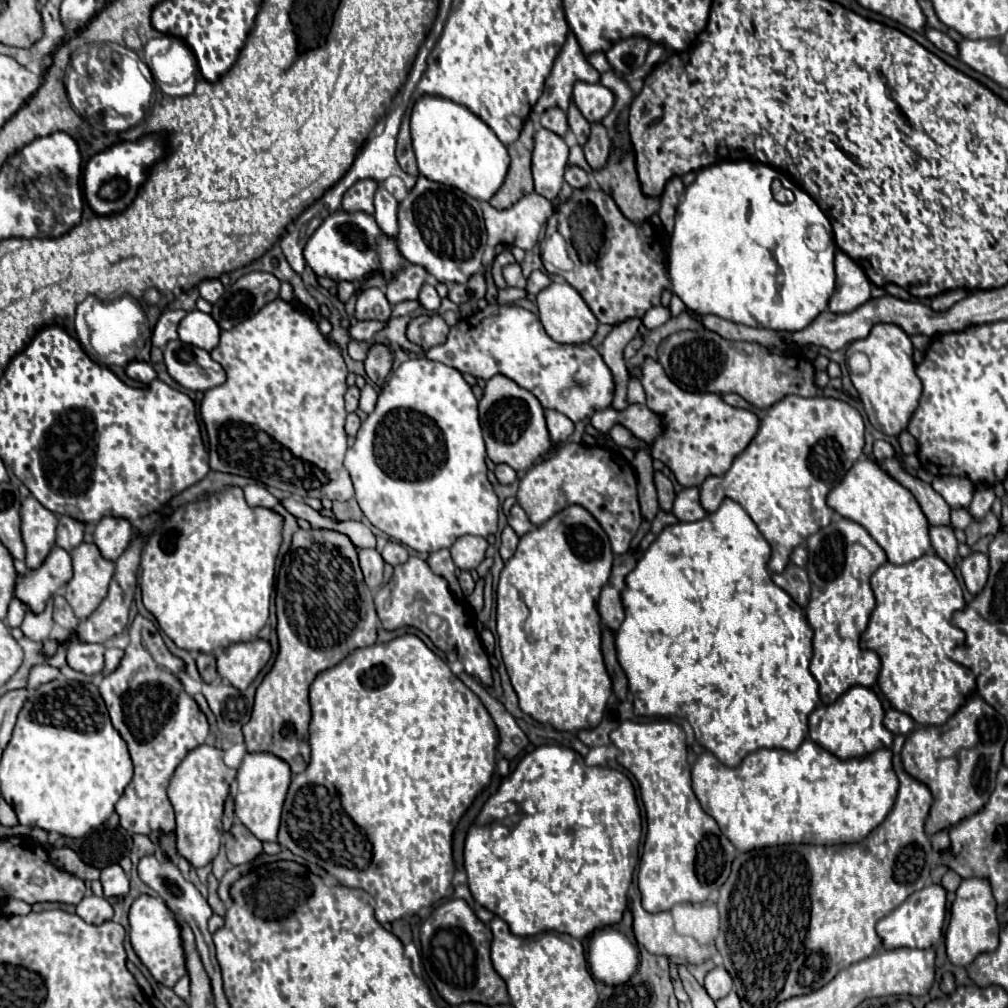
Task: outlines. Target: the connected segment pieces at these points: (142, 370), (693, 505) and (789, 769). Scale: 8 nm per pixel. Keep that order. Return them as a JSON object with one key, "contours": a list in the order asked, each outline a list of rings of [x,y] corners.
{"contours":[[[[131,361],[125,369],[125,373],[135,379],[135,381],[141,381],[141,383],[151,383],[153,379],[157,379],[157,371],[151,367],[151,363],[145,363],[145,361]]],[[[689,487],[689,489],[683,489],[679,495],[677,495],[677,499],[675,499],[675,503],[673,503],[673,515],[679,519],[679,521],[689,521],[689,523],[693,523],[693,521],[701,521],[707,513],[705,513],[705,509],[701,507],[701,503],[699,503],[699,489],[695,489],[695,487]]],[[[805,739],[797,751],[785,749],[757,749],[749,753],[739,767],[727,767],[711,753],[699,755],[693,765],[693,791],[703,807],[737,847],[737,851],[785,845],[785,843],[811,843],[811,845],[839,845],[863,841],[887,813],[893,809],[899,779],[893,769],[893,751],[883,747],[863,757],[839,759],[811,739]]]]}

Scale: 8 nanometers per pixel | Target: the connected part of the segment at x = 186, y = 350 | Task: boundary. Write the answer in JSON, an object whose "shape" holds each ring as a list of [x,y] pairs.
{"shape":[[[169,341],[163,349],[169,375],[191,391],[207,391],[225,383],[225,369],[203,349],[183,341]]]}

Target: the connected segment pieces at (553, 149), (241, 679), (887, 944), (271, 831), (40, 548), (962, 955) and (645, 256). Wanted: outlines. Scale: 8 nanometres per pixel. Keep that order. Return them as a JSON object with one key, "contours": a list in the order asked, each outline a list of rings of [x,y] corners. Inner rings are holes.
{"contours":[[[[539,129],[535,133],[535,149],[533,149],[533,181],[535,193],[553,201],[563,185],[563,173],[567,167],[569,149],[563,137],[547,129]]],[[[265,639],[229,645],[217,655],[217,671],[237,689],[247,689],[271,659],[271,645]]],[[[929,885],[913,895],[907,897],[903,905],[899,905],[895,911],[891,911],[887,917],[883,917],[877,923],[877,933],[883,939],[883,949],[929,949],[943,937],[943,925],[945,925],[945,903],[947,903],[947,891],[943,885]]],[[[247,753],[237,771],[237,795],[235,795],[235,817],[263,843],[275,843],[279,830],[279,819],[291,771],[285,761],[271,753]]],[[[27,497],[21,507],[21,535],[27,547],[27,567],[35,569],[49,555],[57,537],[57,515],[45,509],[35,497]]],[[[969,877],[963,879],[957,897],[951,905],[951,919],[945,933],[947,943],[947,957],[953,965],[967,967],[975,961],[977,955],[995,951],[999,945],[999,921],[997,921],[997,903],[991,891],[991,883],[985,877]]],[[[575,189],[567,203],[551,215],[547,233],[551,231],[559,231],[569,239],[575,269],[561,271],[553,265],[545,265],[547,271],[567,279],[601,323],[619,325],[631,317],[643,319],[651,307],[661,303],[661,291],[669,285],[665,275],[665,251],[653,227],[647,221],[637,225],[625,219],[609,195],[593,189]]]]}

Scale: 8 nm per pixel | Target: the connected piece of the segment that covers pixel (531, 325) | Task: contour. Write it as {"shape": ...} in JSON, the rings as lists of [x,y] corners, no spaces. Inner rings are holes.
{"shape":[[[517,305],[487,307],[461,319],[451,327],[443,345],[427,349],[423,355],[425,359],[445,363],[483,381],[489,381],[495,375],[505,375],[519,387],[531,391],[545,409],[557,409],[573,423],[591,417],[595,411],[607,409],[613,401],[613,375],[599,351],[587,343],[555,343],[545,333],[537,315]]]}

